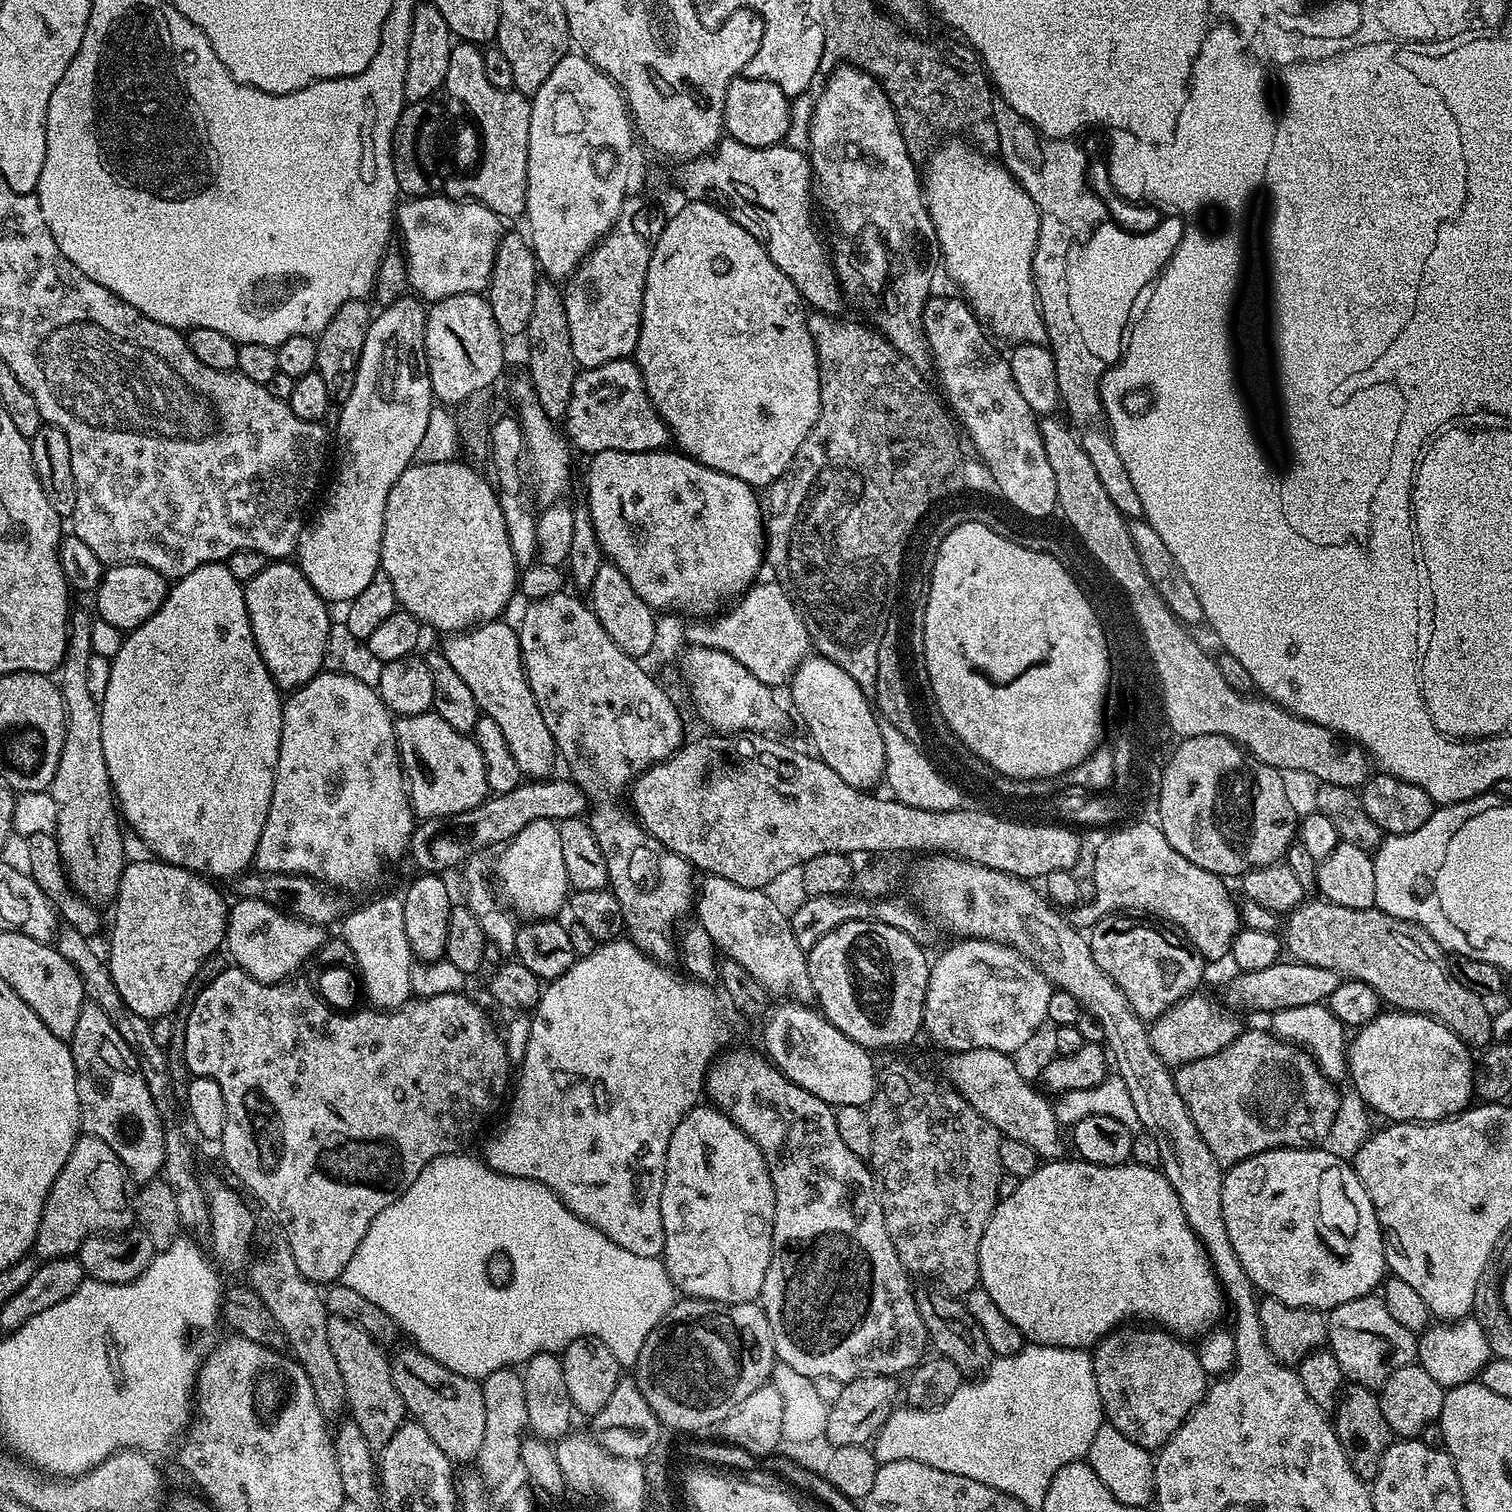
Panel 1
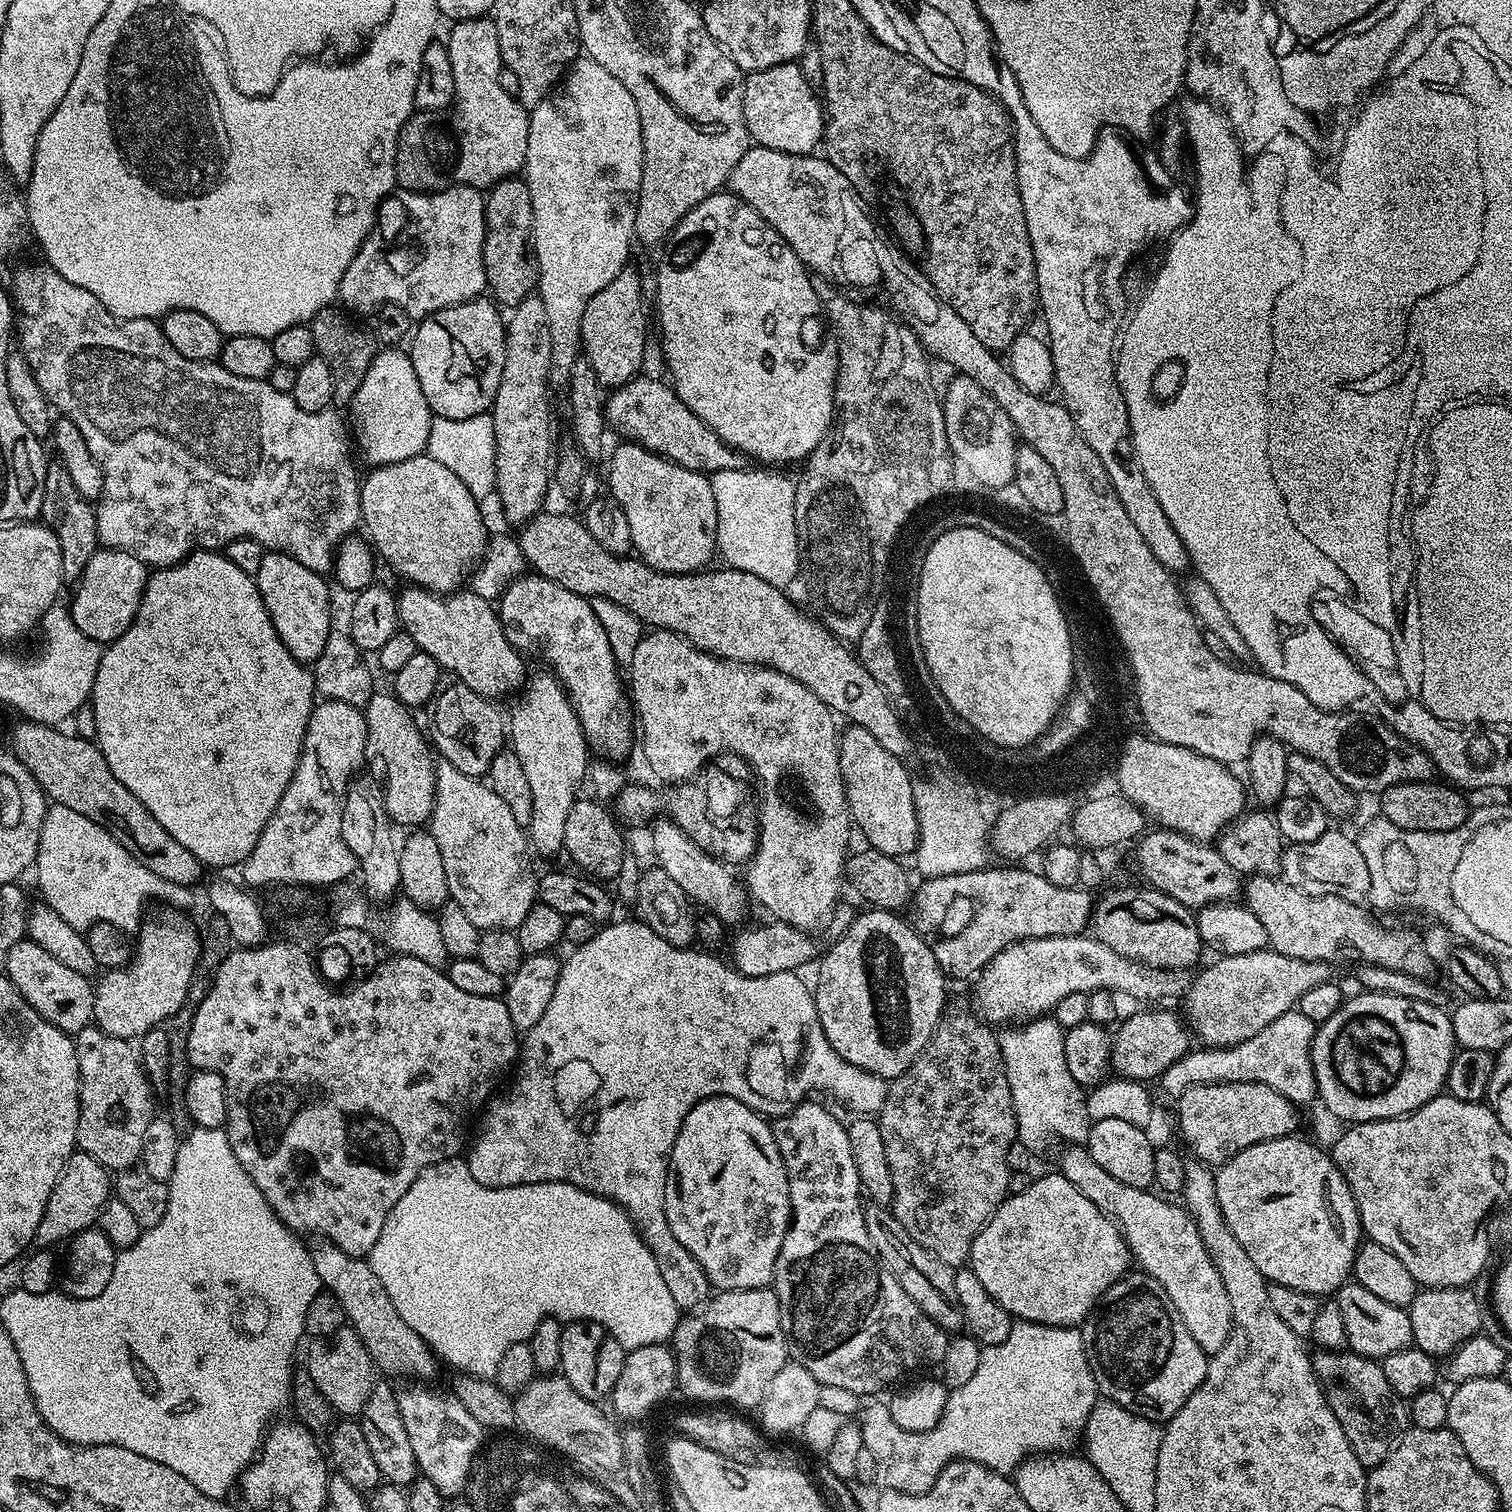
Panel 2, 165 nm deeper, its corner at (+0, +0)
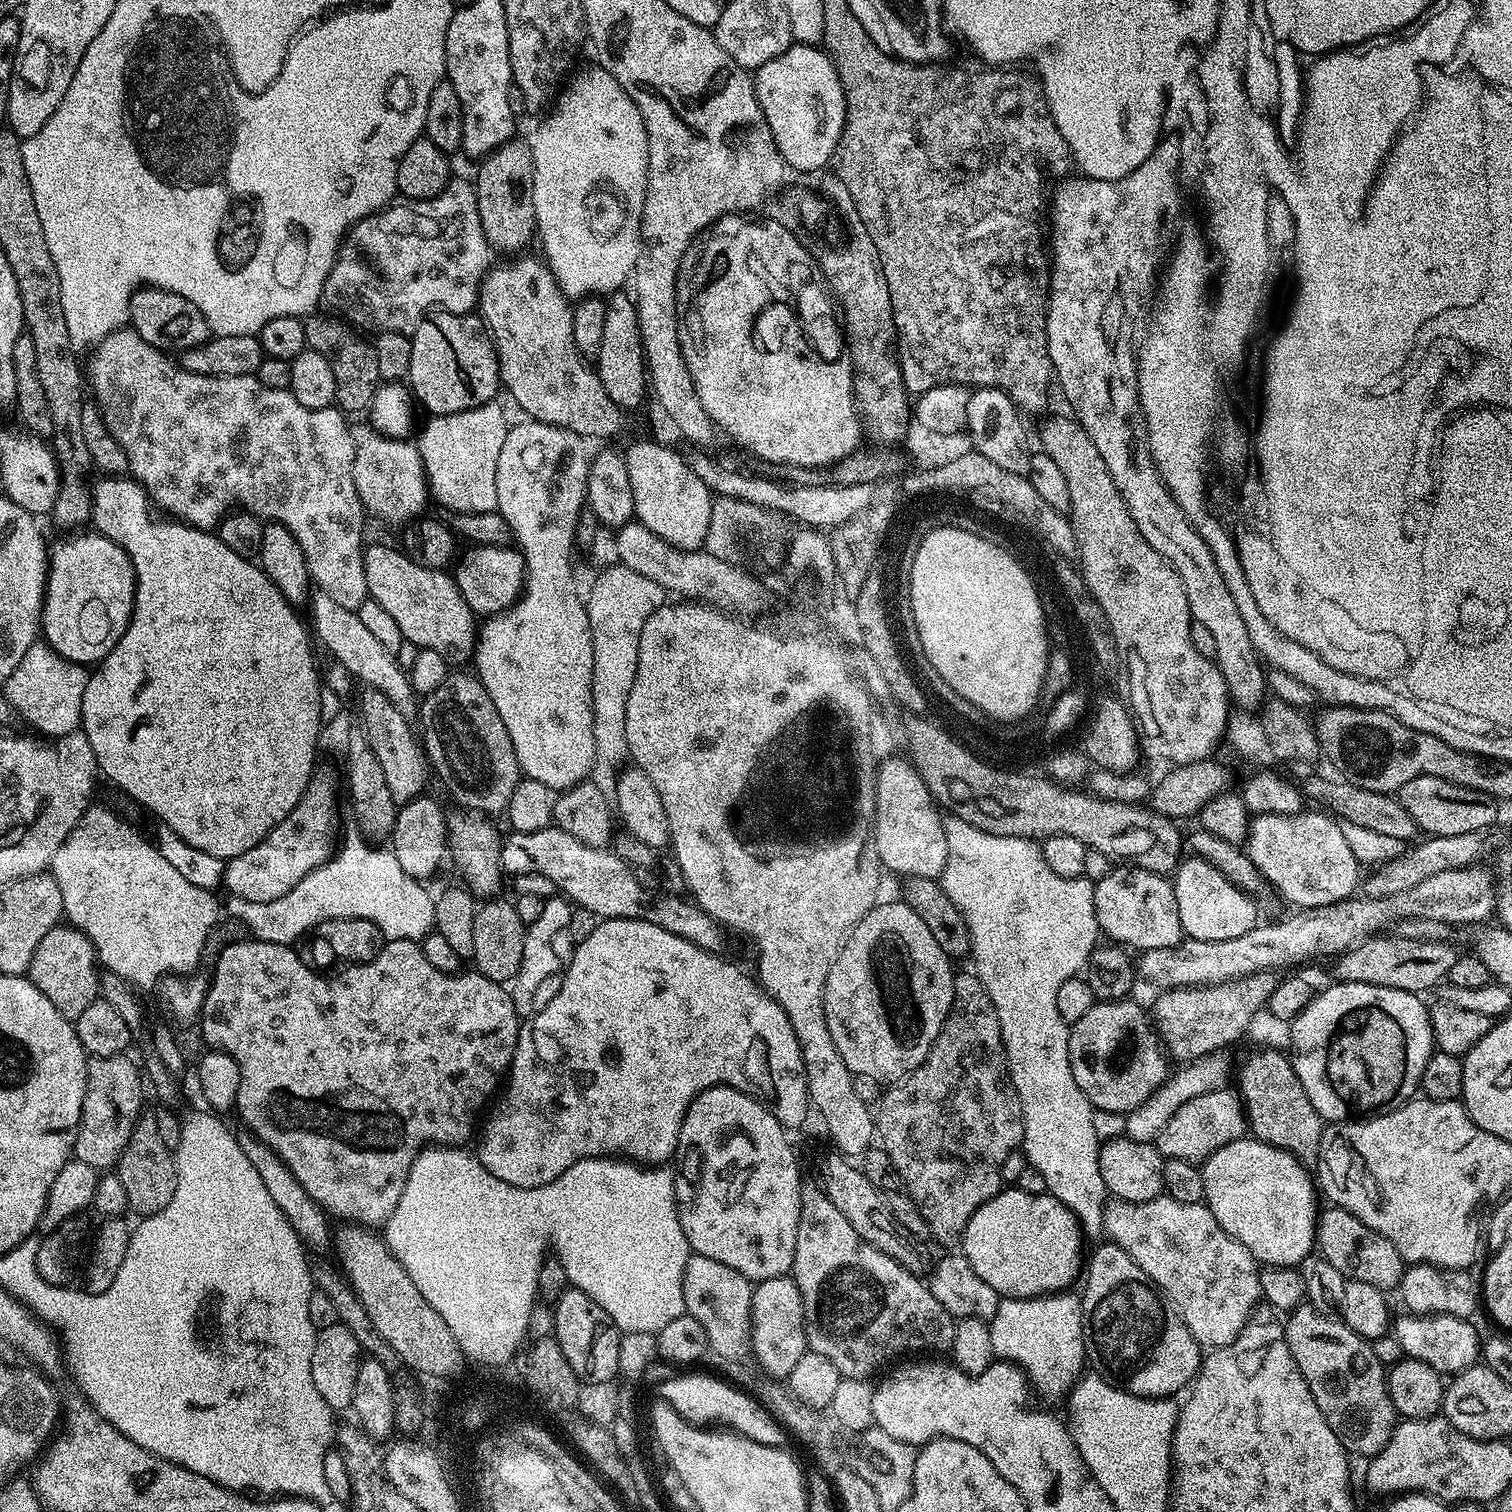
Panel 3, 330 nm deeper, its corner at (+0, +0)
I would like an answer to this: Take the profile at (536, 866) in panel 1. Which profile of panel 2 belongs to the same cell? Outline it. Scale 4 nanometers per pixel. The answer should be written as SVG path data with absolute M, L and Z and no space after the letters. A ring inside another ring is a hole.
M551 674L536 676L527 681L523 689L524 701L517 706L510 716L510 744L511 751L515 752L518 762L522 762L522 770L526 770L526 782L530 782L530 794L534 798L532 817L526 825L526 840L531 851L540 856L552 856L564 846L564 831L566 830L566 814L570 814L570 806L578 799L576 787L580 779L585 779L590 768L590 749L584 740L582 730L568 694L564 691L560 681Z

